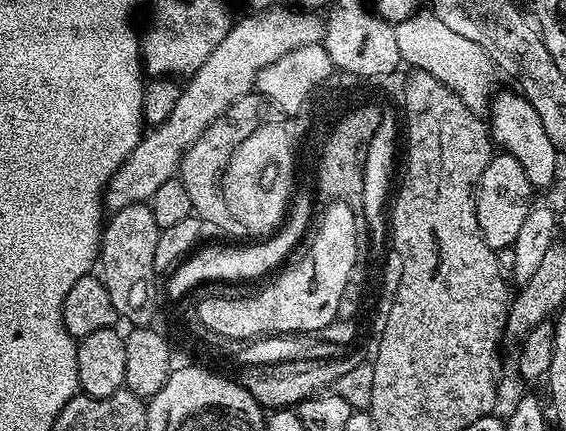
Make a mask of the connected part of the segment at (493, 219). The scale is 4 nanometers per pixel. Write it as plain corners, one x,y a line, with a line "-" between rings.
494,153
487,168
483,168
483,176
477,185
477,203
475,204
479,232
492,250
507,249
515,244
515,236
519,236
527,212
535,205
533,194
535,194
535,188
527,172
523,172
523,164
519,164
519,160
515,160
515,156
510,154

